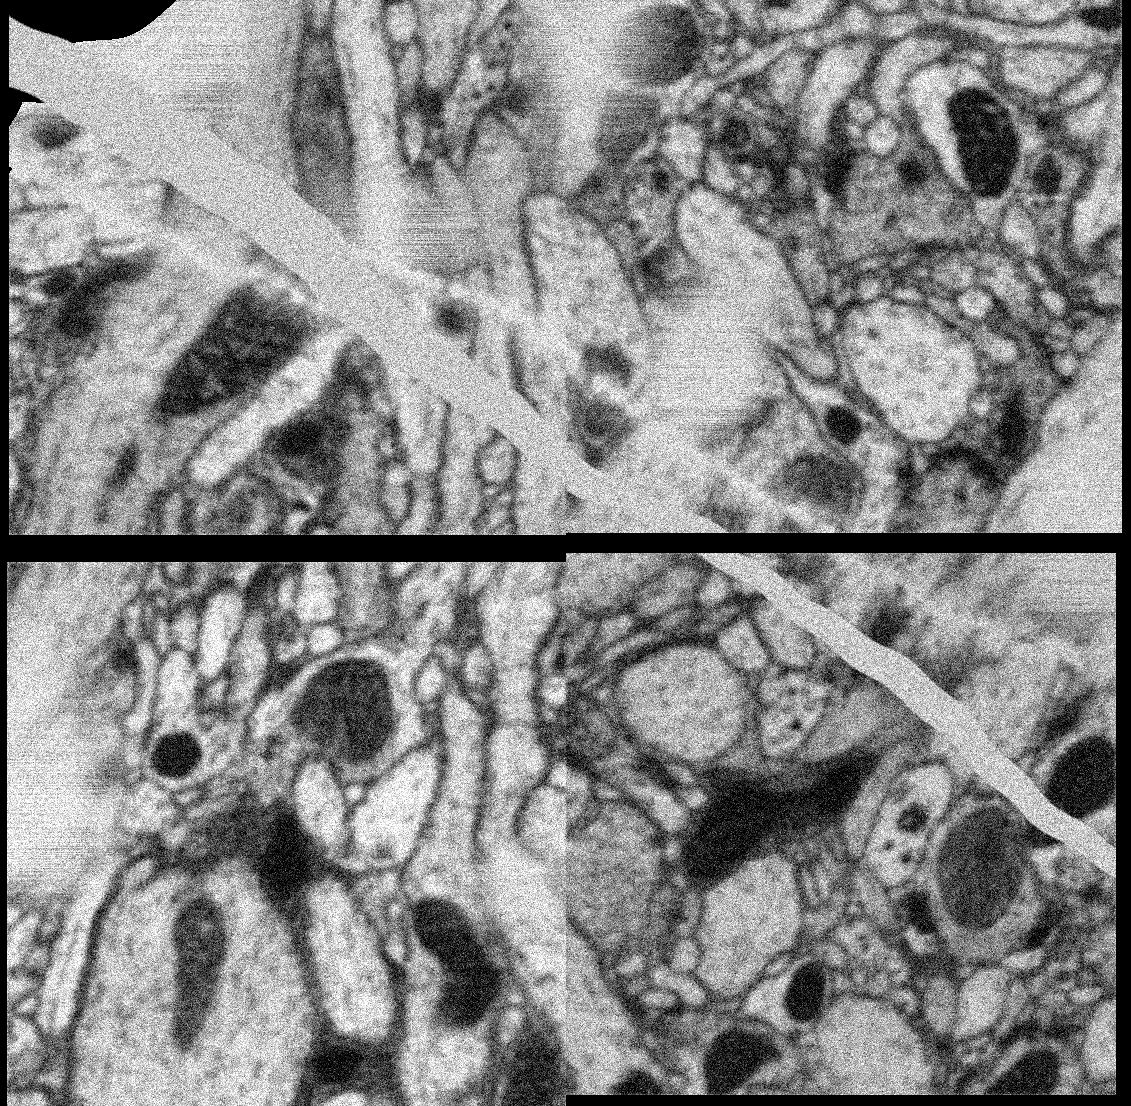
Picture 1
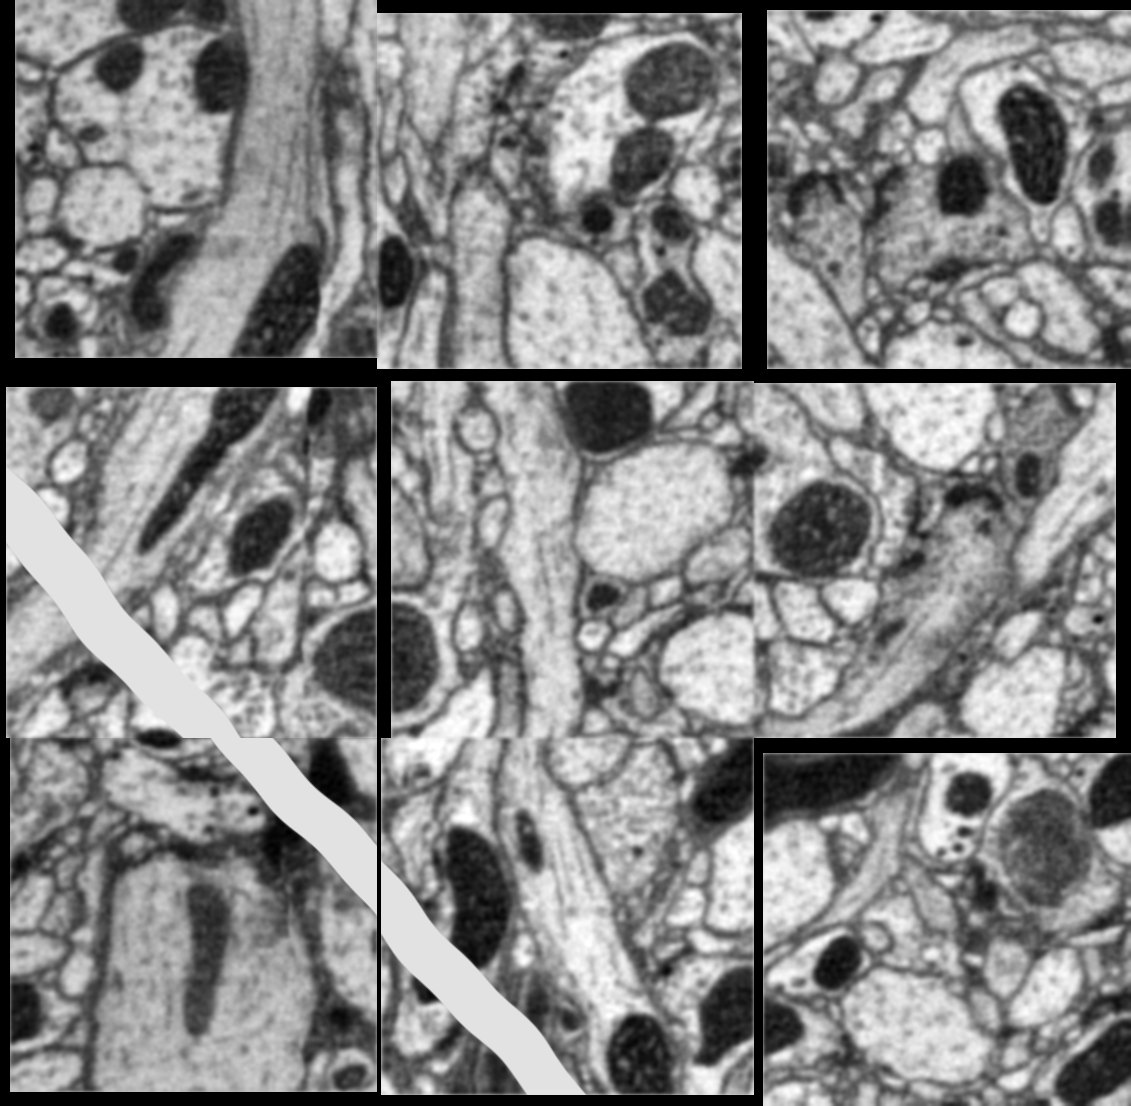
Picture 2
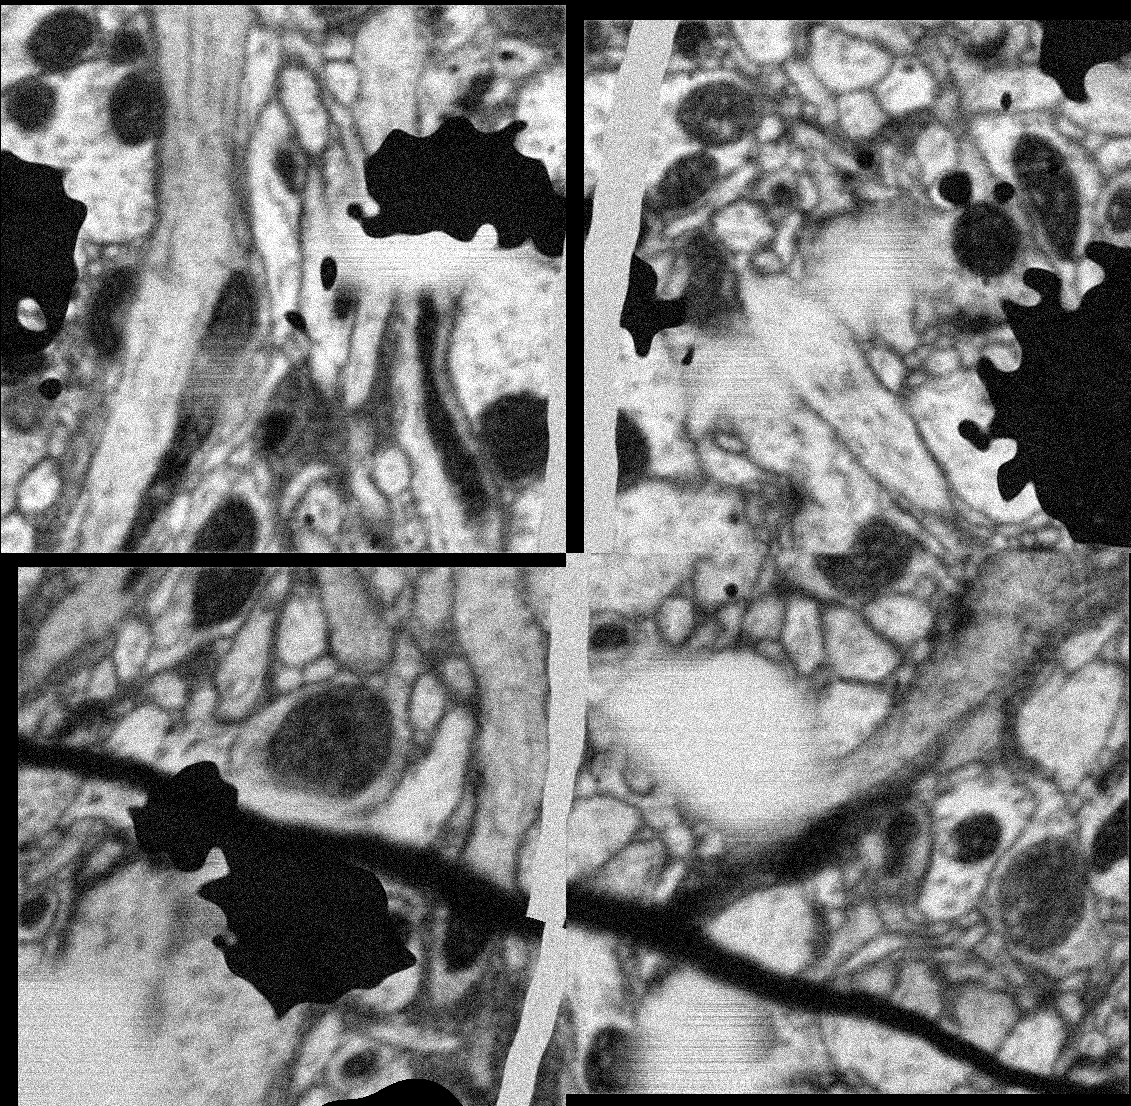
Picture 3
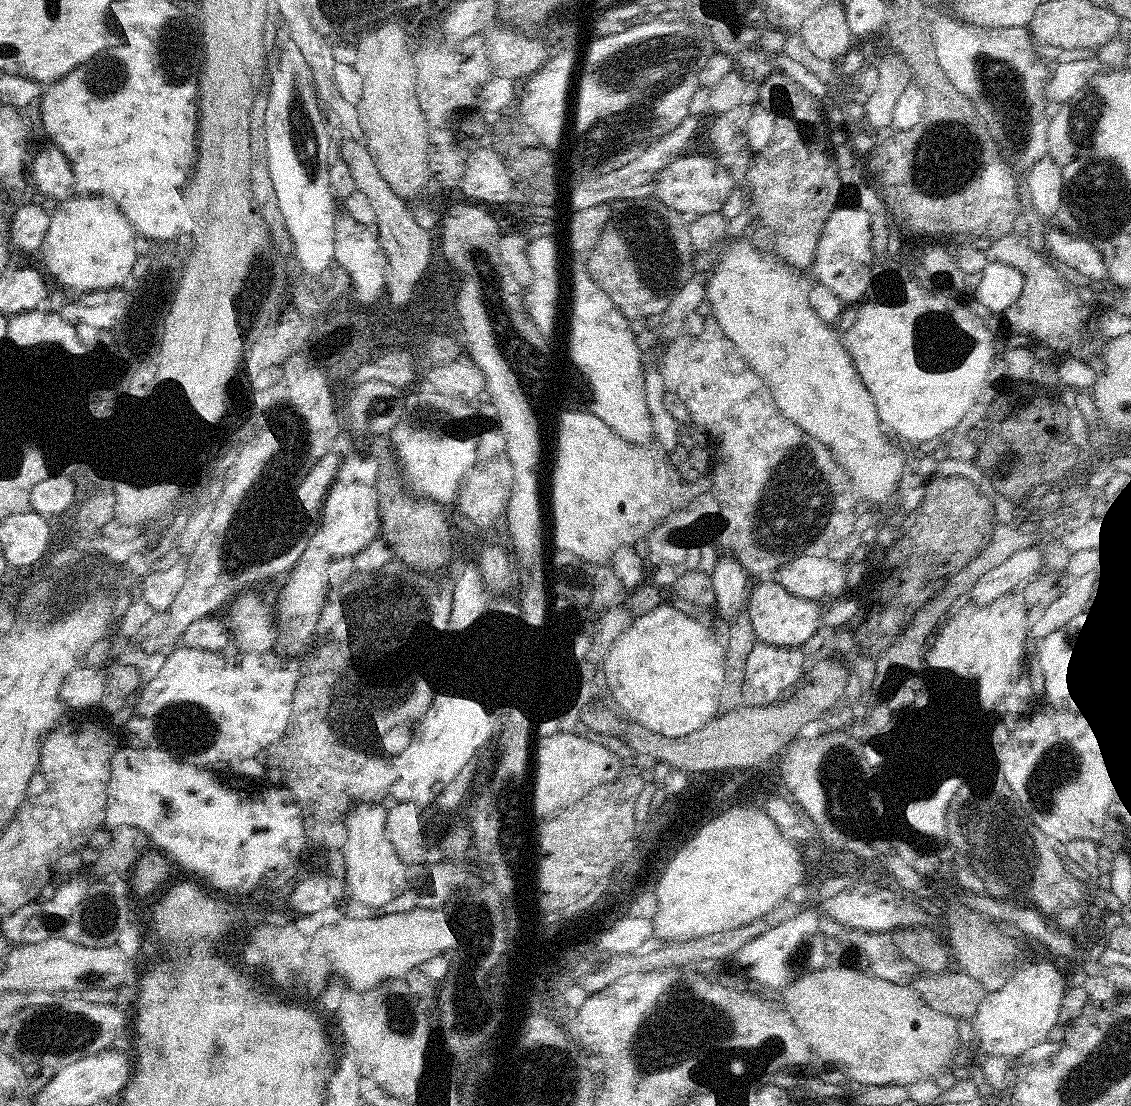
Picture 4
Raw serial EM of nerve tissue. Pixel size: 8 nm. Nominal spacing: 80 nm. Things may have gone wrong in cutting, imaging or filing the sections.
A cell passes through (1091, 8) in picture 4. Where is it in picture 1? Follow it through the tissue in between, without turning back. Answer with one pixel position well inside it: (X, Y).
(1038, 71)

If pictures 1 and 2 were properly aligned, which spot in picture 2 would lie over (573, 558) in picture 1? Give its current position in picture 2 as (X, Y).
(605, 526)

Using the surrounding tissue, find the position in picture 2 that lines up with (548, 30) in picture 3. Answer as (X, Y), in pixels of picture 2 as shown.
(574, 22)

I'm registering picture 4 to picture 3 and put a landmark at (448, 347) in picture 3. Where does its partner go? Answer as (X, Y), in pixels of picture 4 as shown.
(515, 296)

